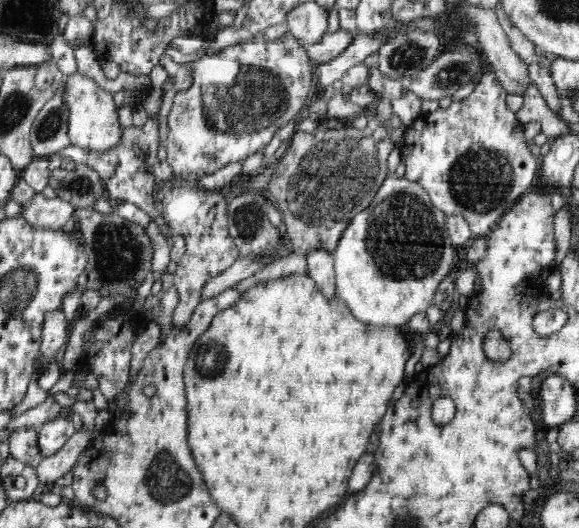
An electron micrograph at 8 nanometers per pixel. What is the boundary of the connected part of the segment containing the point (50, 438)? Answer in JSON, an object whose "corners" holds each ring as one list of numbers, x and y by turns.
{"corners":[[69,416,56,417,37,428,37,443,42,457,52,456,74,436,74,425]]}

